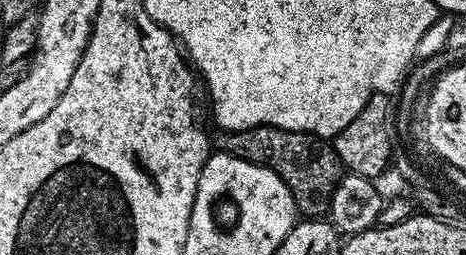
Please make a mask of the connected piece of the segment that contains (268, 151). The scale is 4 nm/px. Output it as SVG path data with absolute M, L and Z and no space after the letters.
M275 126L219 129L217 133L212 138L212 146L217 153L243 158L255 162L257 166L269 166L281 176L284 184L288 184L294 203L303 215L322 216L327 213L334 190L344 177L343 164L327 139L318 138L314 134L298 134L294 130L281 130Z

